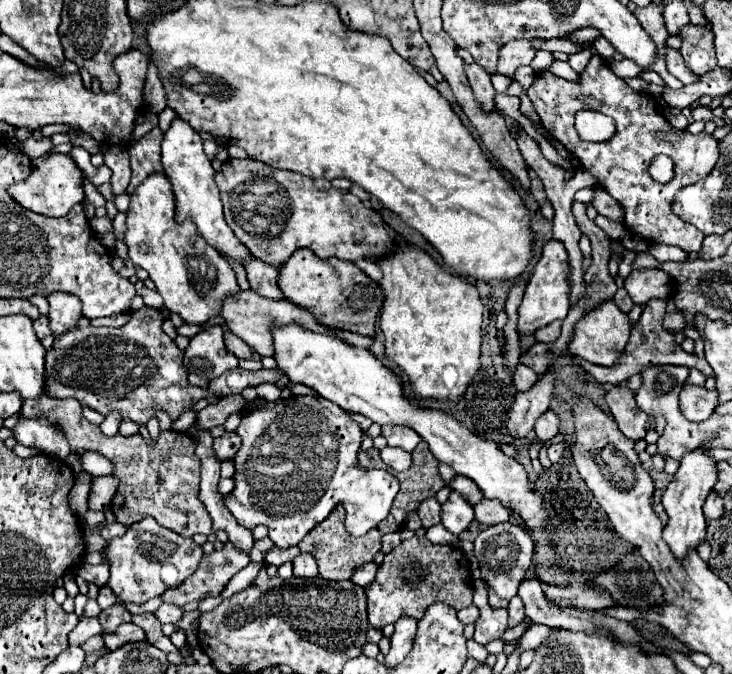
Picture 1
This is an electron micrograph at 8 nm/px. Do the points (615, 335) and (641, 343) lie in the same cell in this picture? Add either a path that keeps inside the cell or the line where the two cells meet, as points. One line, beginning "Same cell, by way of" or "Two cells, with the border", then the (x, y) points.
Two cells, with the border (572, 356), (577, 356), (598, 366), (615, 367), (623, 356), (628, 342), (631, 340), (631, 333), (635, 324)

